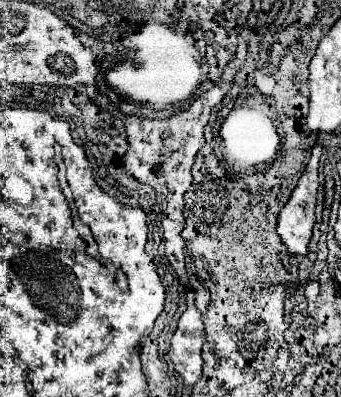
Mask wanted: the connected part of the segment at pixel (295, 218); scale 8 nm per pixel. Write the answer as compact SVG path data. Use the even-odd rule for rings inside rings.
M316 145L312 149L312 157L304 175L300 177L292 197L282 207L278 215L278 235L286 245L290 255L306 255L308 243L314 227L314 205L318 191L318 159L322 155L322 147Z

